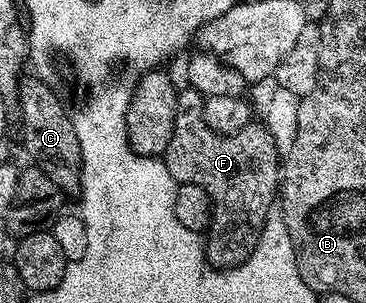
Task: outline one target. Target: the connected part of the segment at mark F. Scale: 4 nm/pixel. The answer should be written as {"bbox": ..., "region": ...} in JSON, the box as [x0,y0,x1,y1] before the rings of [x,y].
{"bbox":[161,87,281,269],"region":[[[190,87],[180,88],[177,92],[177,111],[173,119],[173,135],[169,139],[169,147],[164,151],[161,160],[179,185],[196,185],[209,195],[211,200],[211,224],[205,237],[207,264],[216,269],[233,269],[258,247],[263,239],[263,228],[267,218],[272,216],[271,204],[276,204],[277,194],[281,189],[281,154],[273,143],[273,135],[269,135],[267,126],[252,123],[241,127],[231,137],[222,137],[215,133],[209,123],[205,123],[203,114],[204,94]]]}

